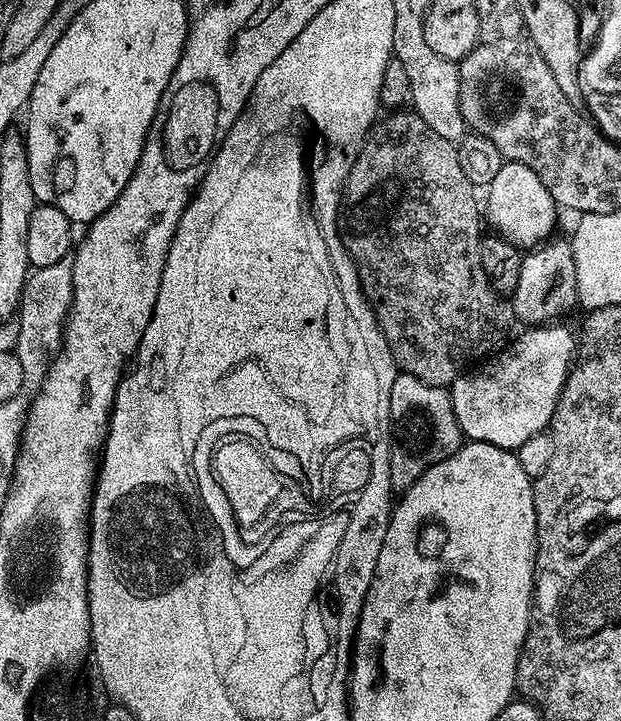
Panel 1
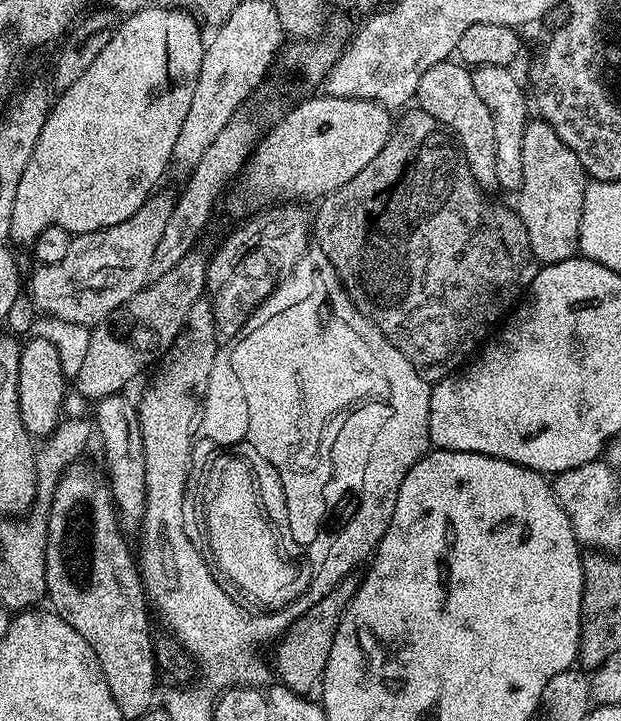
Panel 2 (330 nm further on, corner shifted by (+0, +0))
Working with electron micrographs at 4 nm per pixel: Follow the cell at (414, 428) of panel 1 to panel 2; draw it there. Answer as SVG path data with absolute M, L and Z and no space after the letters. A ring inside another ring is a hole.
M353 574L344 576L338 582L338 586L334 586L334 590L330 590L330 594L326 594L326 598L322 598L322 602L314 602L314 606L310 606L310 610L306 610L306 614L302 614L294 621L290 627L285 630L276 648L276 664L274 660L274 672L278 675L279 683L285 688L289 688L292 692L308 694L323 681L324 671L326 670L326 662L330 658L330 646L334 646L334 634L338 634L338 626L344 617L344 611L347 610L348 604L356 596L356 592L360 588L361 577Z

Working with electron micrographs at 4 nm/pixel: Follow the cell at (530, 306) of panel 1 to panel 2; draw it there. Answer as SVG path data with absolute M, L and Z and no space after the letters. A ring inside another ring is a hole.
M536 118L528 123L526 134L522 134L520 201L515 201L514 207L526 226L530 250L541 265L557 264L577 255L585 187L586 173L578 154L543 120Z

